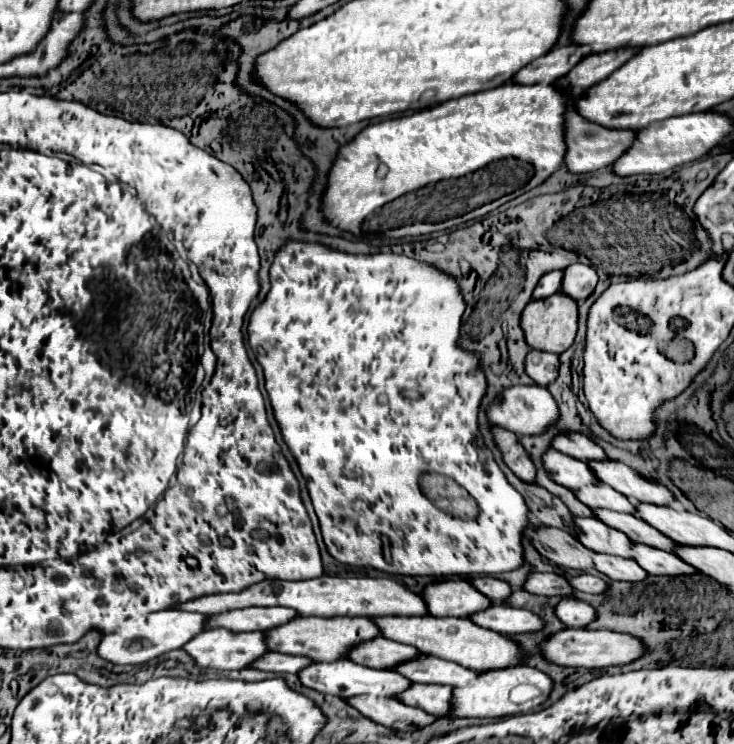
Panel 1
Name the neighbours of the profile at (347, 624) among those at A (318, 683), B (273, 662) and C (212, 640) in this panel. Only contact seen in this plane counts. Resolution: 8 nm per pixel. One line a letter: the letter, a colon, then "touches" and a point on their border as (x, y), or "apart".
A: touches (330, 661)
B: touches (293, 654)
C: touches (267, 642)

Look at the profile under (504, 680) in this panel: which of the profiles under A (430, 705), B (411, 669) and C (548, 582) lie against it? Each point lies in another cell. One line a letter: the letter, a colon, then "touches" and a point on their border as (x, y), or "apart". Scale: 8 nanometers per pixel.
A: touches (452, 702)
B: touches (467, 683)
C: apart

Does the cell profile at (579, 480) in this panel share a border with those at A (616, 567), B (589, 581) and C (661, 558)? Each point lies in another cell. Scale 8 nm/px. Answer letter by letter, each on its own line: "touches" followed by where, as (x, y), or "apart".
A: apart
B: apart
C: apart

